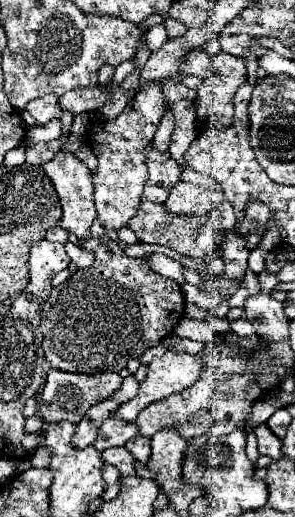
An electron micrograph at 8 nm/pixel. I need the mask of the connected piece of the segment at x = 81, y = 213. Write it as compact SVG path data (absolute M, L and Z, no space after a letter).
M57 153L55 159L51 159L49 163L43 165L45 173L49 175L49 179L53 181L57 193L59 193L59 201L63 207L63 219L61 219L61 227L73 235L77 235L79 239L89 239L91 235L91 223L95 221L95 207L93 207L93 183L91 183L91 171L87 171L87 167L83 167L83 163L73 157L71 153Z

